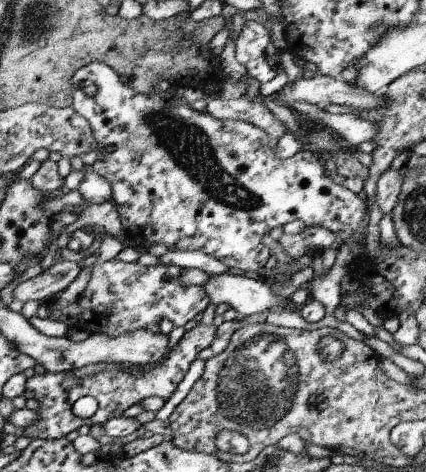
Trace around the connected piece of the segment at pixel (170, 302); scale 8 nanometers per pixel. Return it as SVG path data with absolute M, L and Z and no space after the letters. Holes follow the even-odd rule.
M114 258L104 263L94 263L88 283L76 303L82 310L78 315L78 328L88 334L105 333L109 336L136 330L158 331L158 321L168 319L174 327L183 326L196 313L209 304L203 287L180 287L176 277L182 269L174 266L142 266L136 262L124 263ZM167 275L167 279L166 279Z

